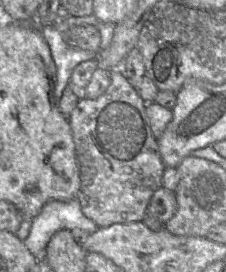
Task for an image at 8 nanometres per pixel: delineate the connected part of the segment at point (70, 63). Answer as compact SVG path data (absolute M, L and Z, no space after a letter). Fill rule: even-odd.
M53 25L41 27L40 33L49 45L56 65L55 99L56 105L59 107L60 99L68 86L73 69L84 61L95 59L98 52L73 49L64 41L60 32Z

